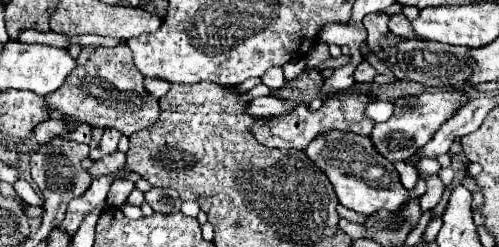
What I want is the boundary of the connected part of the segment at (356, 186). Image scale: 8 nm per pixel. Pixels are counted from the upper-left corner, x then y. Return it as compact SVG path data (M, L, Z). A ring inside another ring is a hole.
M326 132L326 136L312 140L304 152L328 176L340 204L356 210L358 214L372 214L380 208L396 212L410 196L422 196L426 190L426 186L406 190L398 178L394 164L386 160L374 148L374 144L370 144L370 136L342 136L342 132Z

